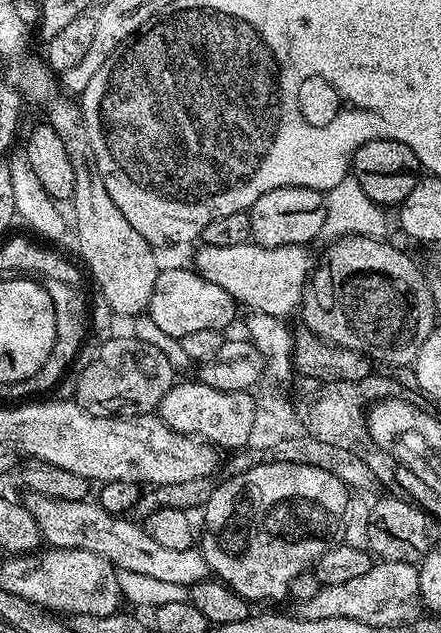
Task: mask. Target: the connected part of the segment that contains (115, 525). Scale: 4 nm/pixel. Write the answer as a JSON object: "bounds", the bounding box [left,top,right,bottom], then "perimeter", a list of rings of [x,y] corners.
{"bounds":[23,492,211,586],"perimeter":[[[29,492],[23,503],[29,509],[31,518],[39,526],[44,541],[55,548],[74,548],[75,550],[91,550],[112,562],[114,567],[122,571],[147,574],[151,578],[159,578],[162,582],[175,582],[192,586],[200,580],[210,579],[211,573],[203,554],[196,547],[187,550],[170,550],[162,546],[147,534],[140,524],[132,524],[120,515],[112,516],[105,508],[92,504],[86,498],[67,502],[47,498],[47,494]]]}

